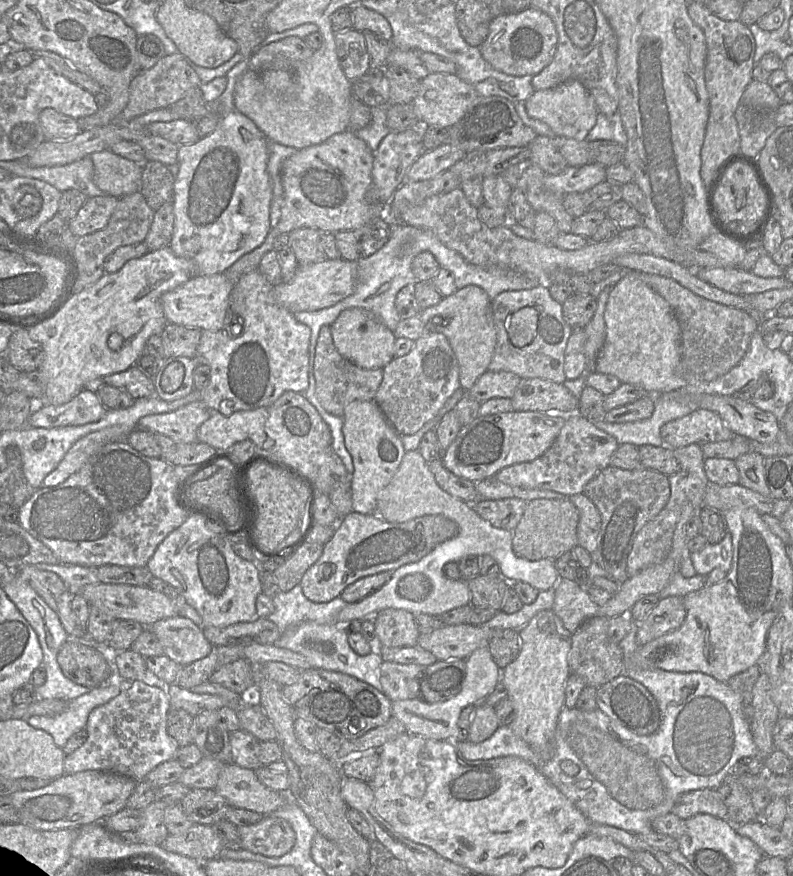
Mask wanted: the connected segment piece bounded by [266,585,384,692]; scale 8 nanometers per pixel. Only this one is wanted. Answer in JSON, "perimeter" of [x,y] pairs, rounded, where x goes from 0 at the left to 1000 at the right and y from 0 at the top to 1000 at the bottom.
{"perimeter":[[[375,668],[363,676],[352,676],[343,685],[346,697],[335,707],[344,710],[356,724],[346,737],[383,749],[395,764],[430,767],[483,790],[479,761],[484,755],[477,743],[472,741],[460,749],[451,748],[440,736],[434,716],[425,712],[425,703],[438,689],[430,680],[416,687],[396,688],[383,680],[380,669]]]}

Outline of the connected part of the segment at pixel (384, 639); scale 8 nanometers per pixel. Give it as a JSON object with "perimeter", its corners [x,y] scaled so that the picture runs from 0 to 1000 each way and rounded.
{"perimeter":[[[488,694],[469,704],[480,739],[526,737],[530,726],[522,702],[508,695]]]}

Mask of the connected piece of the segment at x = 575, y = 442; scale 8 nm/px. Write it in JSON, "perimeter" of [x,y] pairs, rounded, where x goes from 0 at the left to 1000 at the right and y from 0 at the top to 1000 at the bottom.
{"perimeter":[[[729,471],[715,474],[712,483],[695,510],[678,523],[638,533],[623,546],[642,555],[660,558],[694,559],[723,566],[735,563],[739,553],[769,532],[769,523],[781,509],[778,502]]]}

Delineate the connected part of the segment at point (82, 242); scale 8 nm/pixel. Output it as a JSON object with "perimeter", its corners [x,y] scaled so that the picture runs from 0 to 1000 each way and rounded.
{"perimeter":[[[174,218],[150,226],[142,244],[130,261],[98,271],[90,292],[90,299],[95,306],[95,324],[90,340],[95,334],[121,323],[131,314],[131,298],[146,284],[183,274],[193,252],[194,242]]]}

